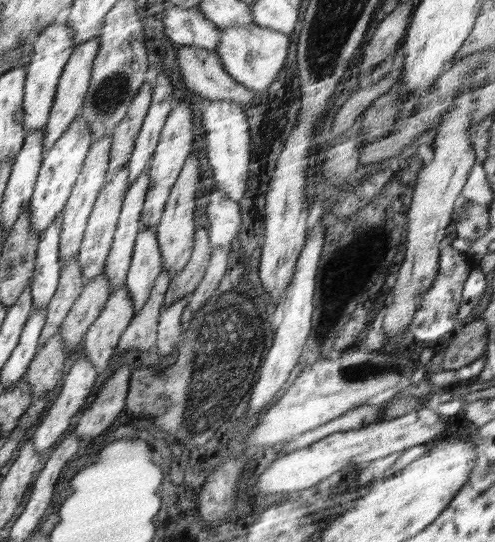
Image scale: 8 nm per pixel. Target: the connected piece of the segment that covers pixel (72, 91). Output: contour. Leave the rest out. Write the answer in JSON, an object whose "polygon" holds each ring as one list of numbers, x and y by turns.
{"polygon":[[90,39,84,45,75,46,74,53,70,55,69,61,66,63,65,69,59,78,57,93,55,94,53,109,50,111,50,117,44,129,44,150,42,157,55,145,55,142,67,131,70,123,76,118,83,105,89,82,92,74,92,67,97,52,100,48,98,39]]}

